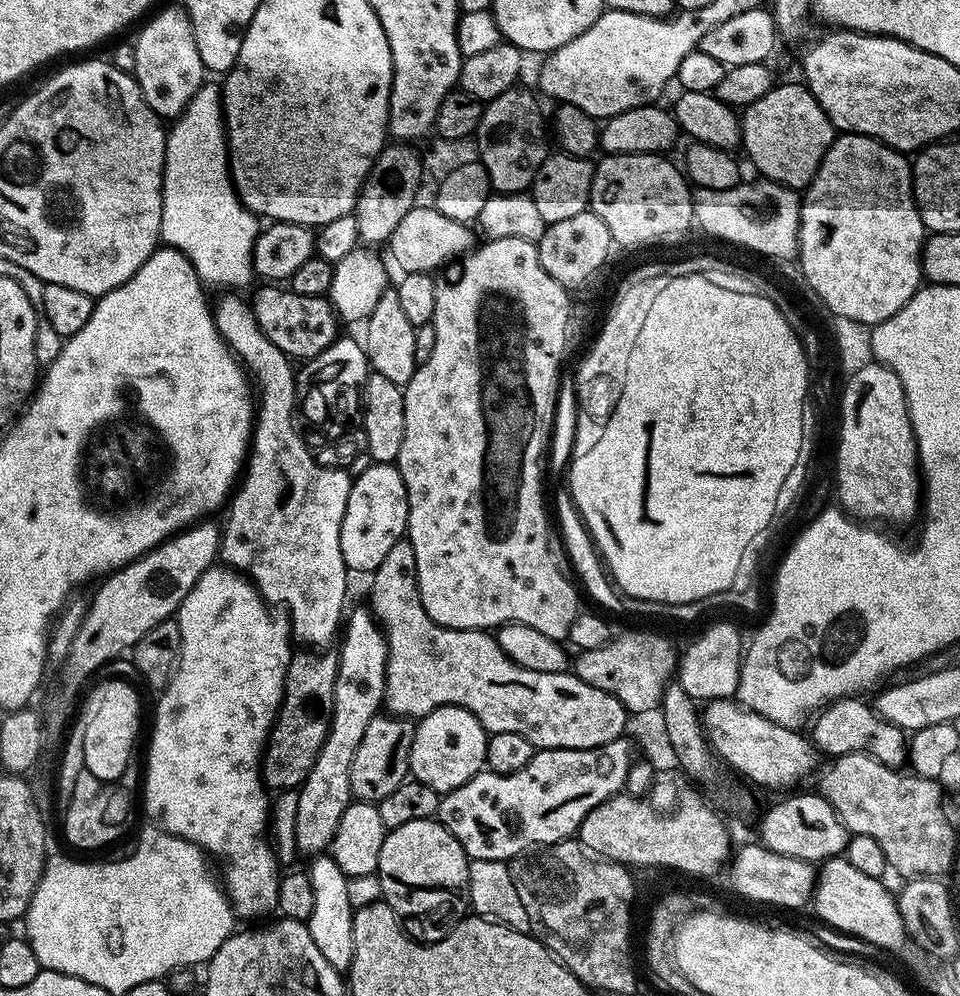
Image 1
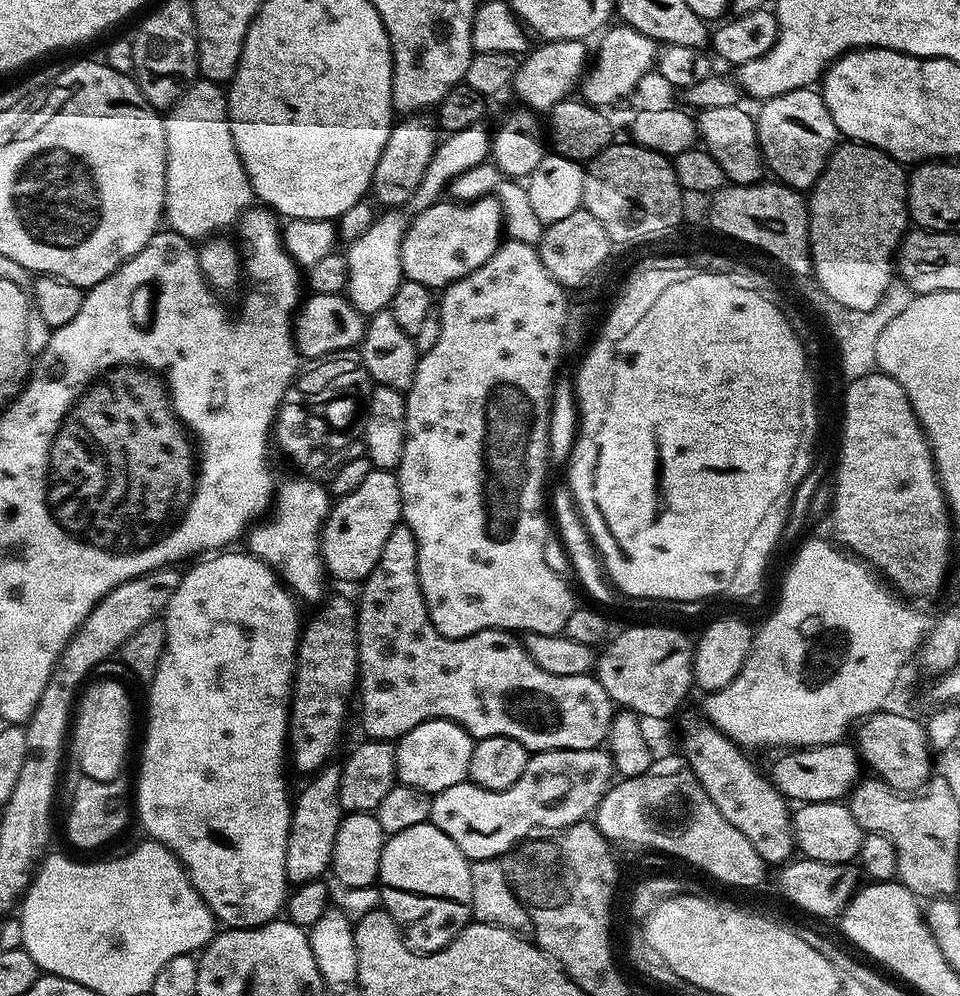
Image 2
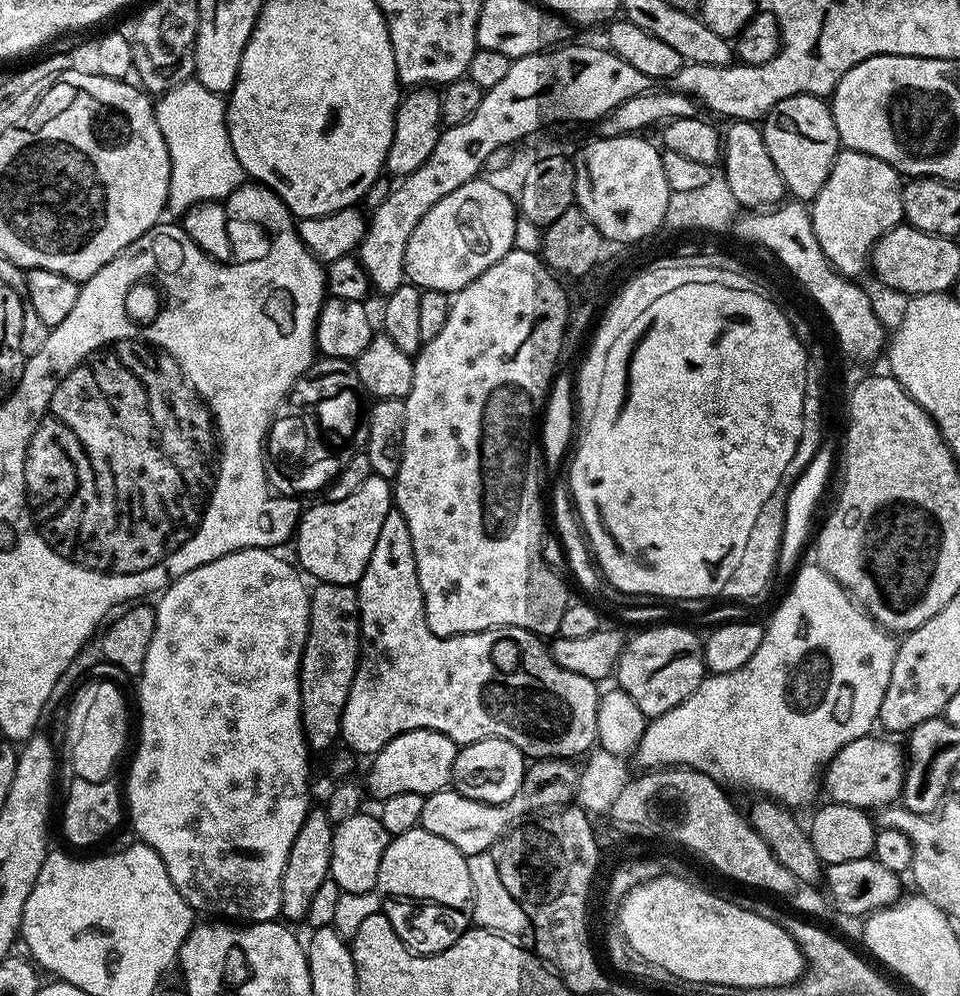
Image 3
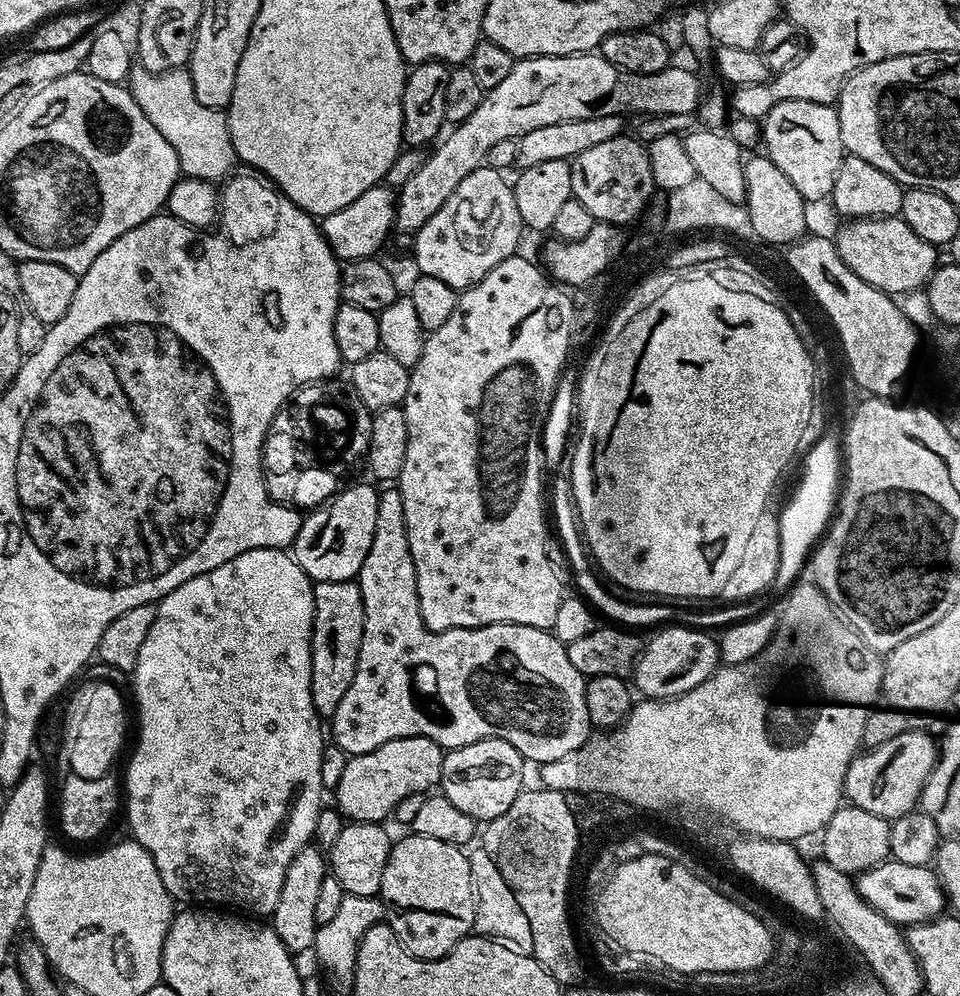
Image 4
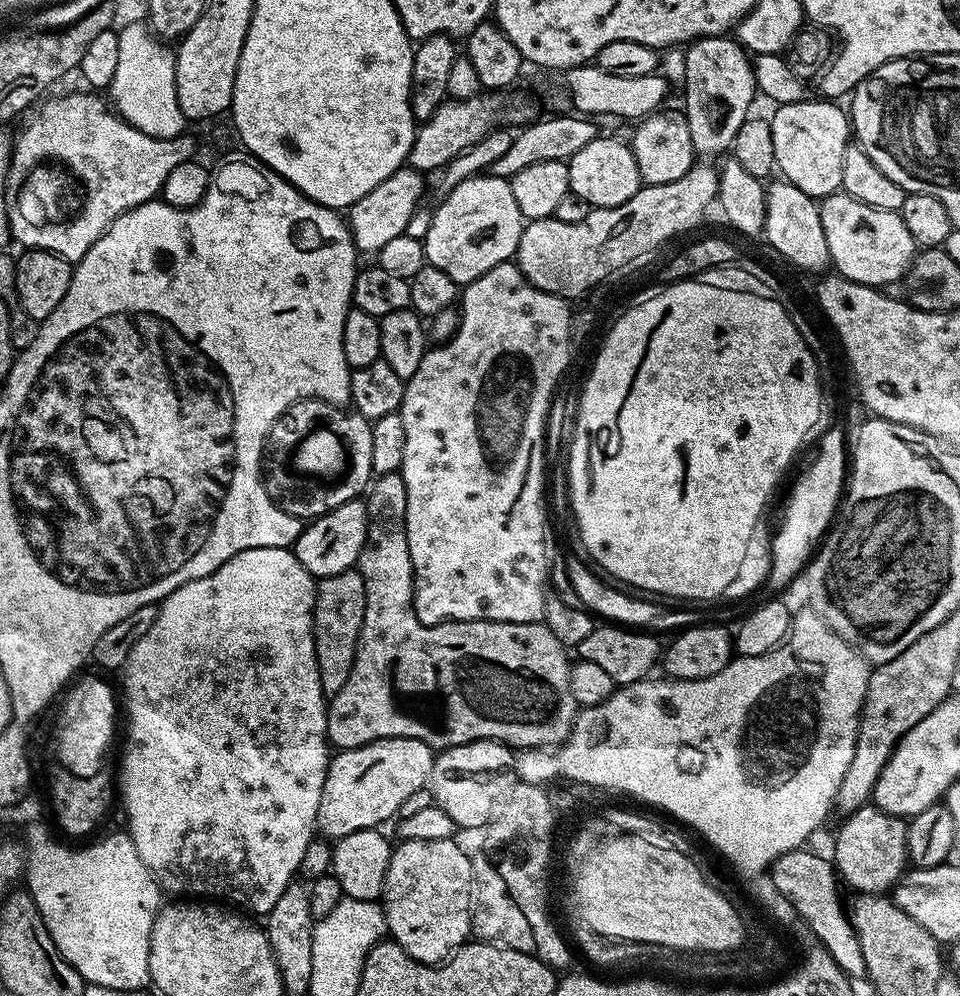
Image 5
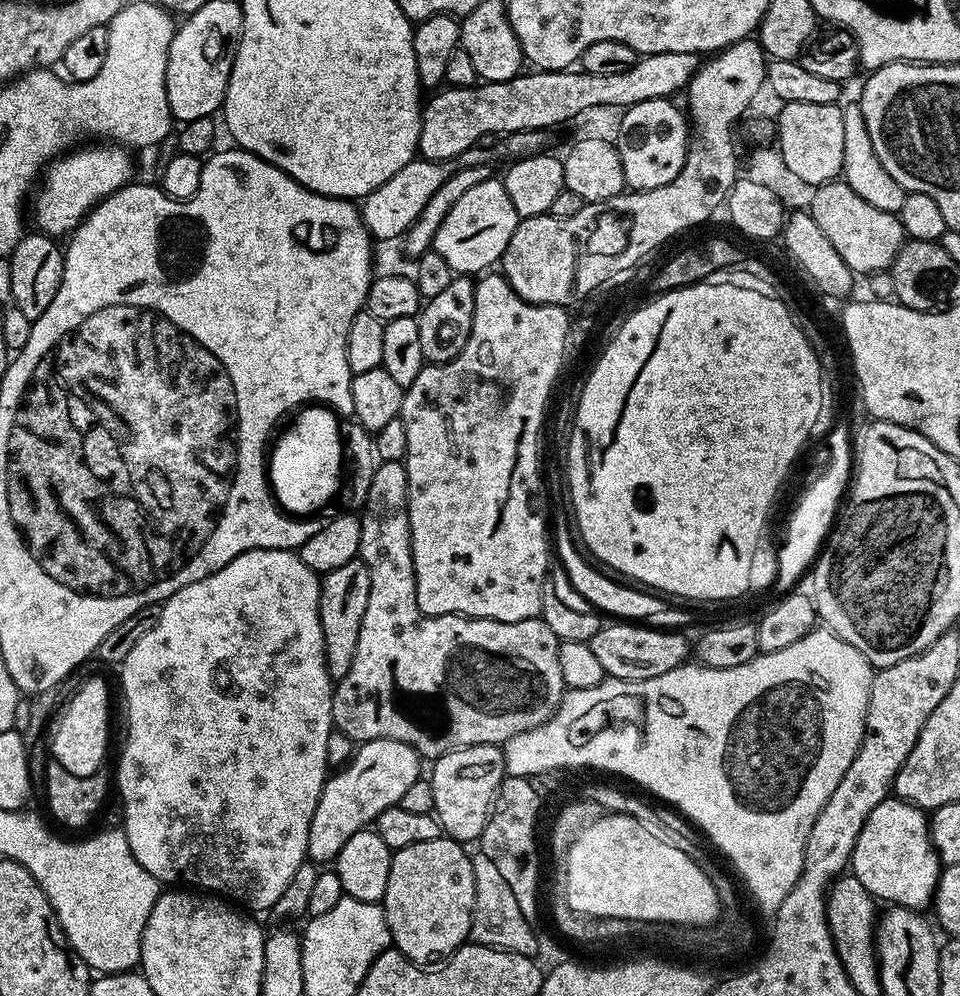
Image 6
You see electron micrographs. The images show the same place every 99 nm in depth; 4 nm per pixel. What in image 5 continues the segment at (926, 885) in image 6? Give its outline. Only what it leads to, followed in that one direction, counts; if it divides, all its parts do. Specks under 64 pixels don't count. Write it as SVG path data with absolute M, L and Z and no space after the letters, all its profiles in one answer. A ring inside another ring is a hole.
M865 806L851 812L836 832L834 867L843 883L857 893L887 893L904 875L909 863L906 846L907 823L901 817L886 814L881 808Z

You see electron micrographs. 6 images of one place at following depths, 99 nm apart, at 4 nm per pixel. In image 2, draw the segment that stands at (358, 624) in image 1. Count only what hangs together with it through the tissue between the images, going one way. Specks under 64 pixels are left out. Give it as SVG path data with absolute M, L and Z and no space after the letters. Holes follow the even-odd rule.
M325 766L309 780L312 781L300 793L295 793L286 842L286 874L292 886L321 879L325 875L323 872L327 873L331 869L334 838L342 819L338 802L339 767Z

